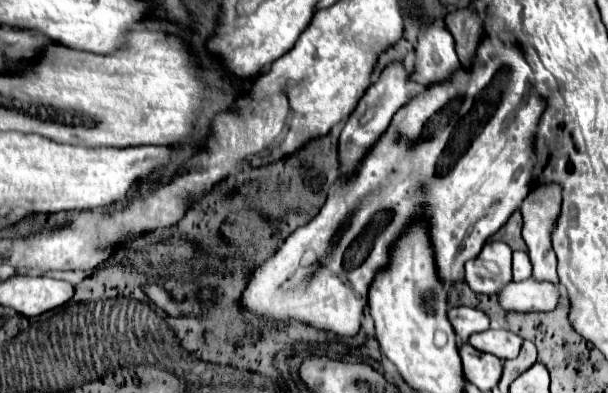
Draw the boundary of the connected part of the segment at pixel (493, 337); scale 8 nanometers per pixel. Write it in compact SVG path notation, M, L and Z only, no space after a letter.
M484 330L484 332L472 334L468 342L480 352L488 352L498 356L500 360L508 360L518 356L524 340L518 334L508 330Z

